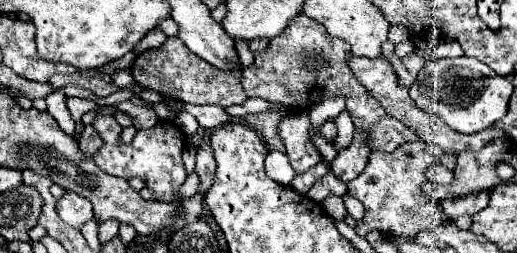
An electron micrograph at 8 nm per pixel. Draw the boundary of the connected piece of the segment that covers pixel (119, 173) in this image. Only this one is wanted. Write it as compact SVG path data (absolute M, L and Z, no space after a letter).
M97 116L93 126L97 128L99 136L105 142L103 148L93 156L95 164L103 172L109 172L111 176L125 180L141 178L145 182L145 186L157 196L155 200L177 204L177 216L181 216L181 200L177 200L177 192L187 178L185 164L183 164L183 158L181 158L181 152L183 152L183 146L185 146L183 132L173 122L161 120L153 128L139 130L131 144L119 144L119 124L113 116Z

